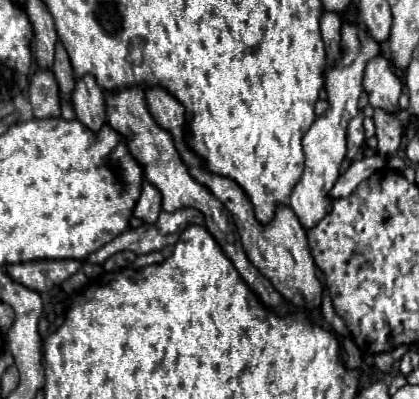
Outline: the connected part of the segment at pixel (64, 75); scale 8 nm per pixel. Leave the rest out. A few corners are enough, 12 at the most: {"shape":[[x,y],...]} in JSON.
{"shape":[[56,41],[56,57],[52,65],[60,93],[70,101],[74,89],[74,73],[68,53]]}

